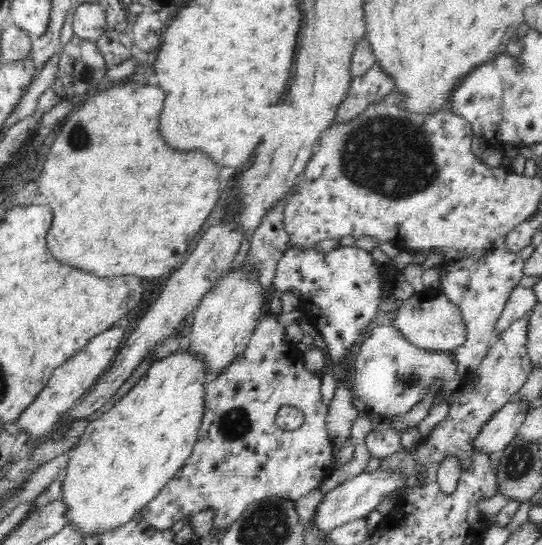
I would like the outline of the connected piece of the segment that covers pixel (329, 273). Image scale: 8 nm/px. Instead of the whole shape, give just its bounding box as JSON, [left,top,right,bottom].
[271,242,389,381]

